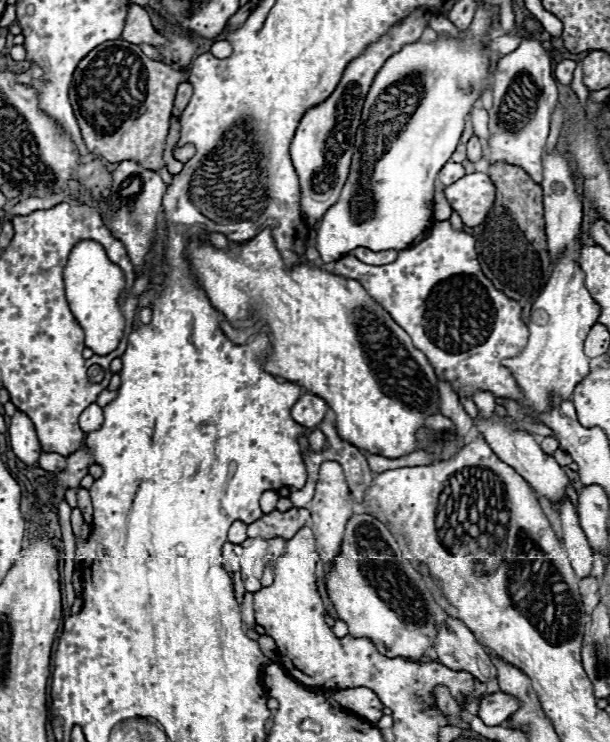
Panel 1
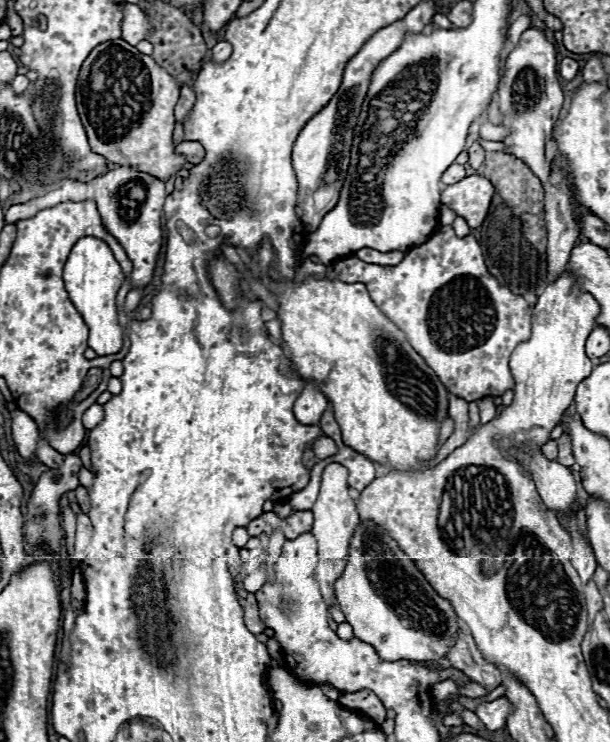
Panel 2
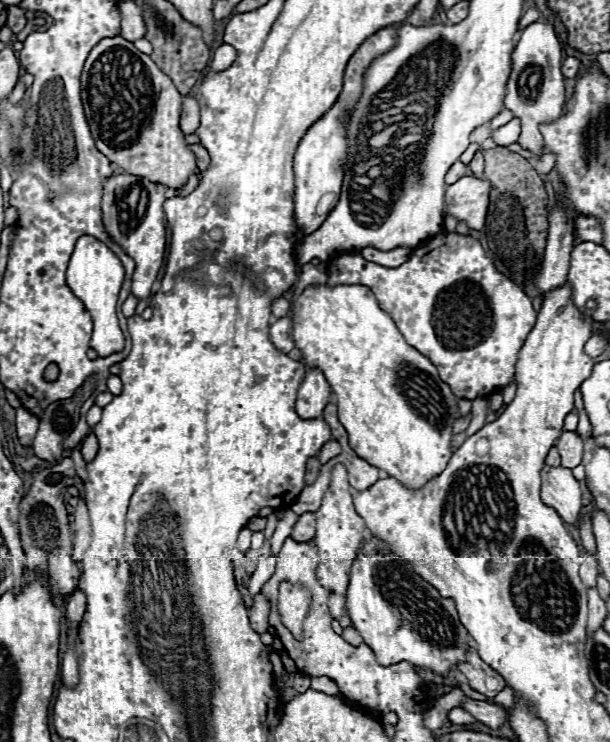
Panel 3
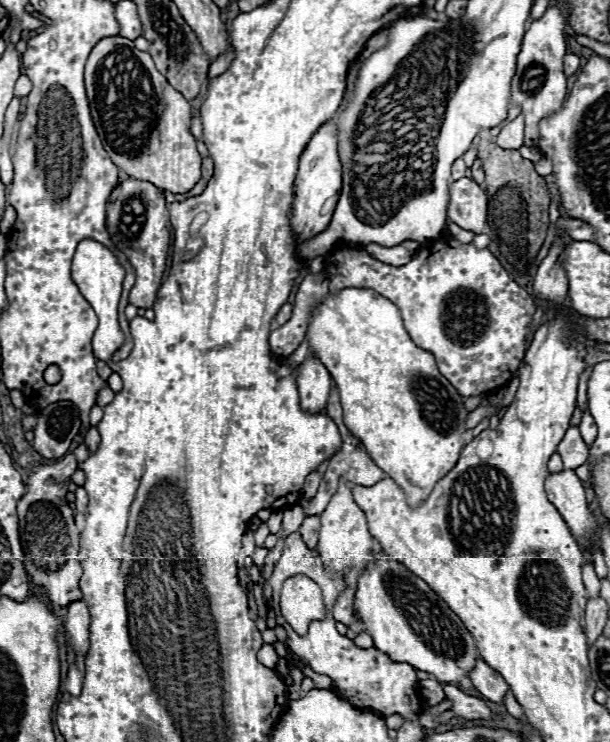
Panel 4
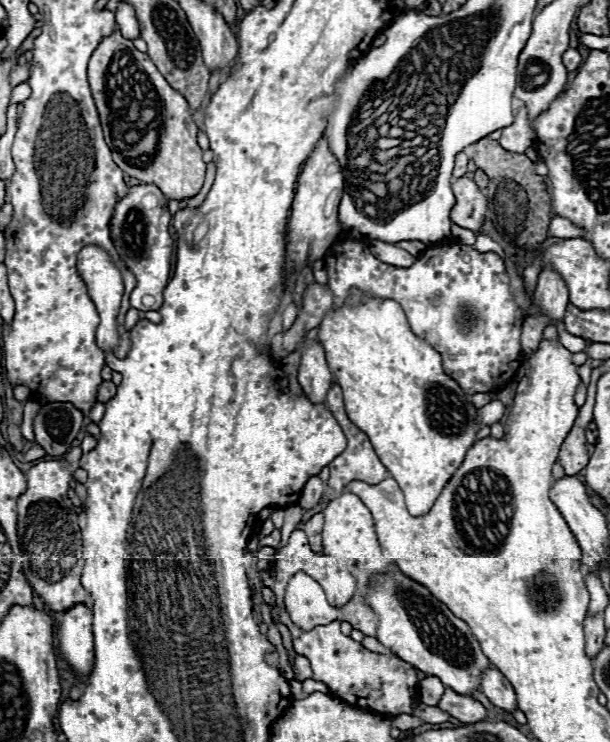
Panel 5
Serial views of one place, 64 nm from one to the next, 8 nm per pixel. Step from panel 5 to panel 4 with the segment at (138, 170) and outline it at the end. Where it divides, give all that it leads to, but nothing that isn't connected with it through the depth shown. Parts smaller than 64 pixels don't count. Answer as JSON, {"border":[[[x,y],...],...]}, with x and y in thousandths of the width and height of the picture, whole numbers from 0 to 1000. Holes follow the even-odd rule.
{"border":[[[167,51],[141,84],[138,116],[167,197],[197,229],[282,261],[302,261],[328,243],[331,213],[308,178],[311,137],[272,111],[243,70],[230,70],[216,59],[213,89],[213,54]]]}

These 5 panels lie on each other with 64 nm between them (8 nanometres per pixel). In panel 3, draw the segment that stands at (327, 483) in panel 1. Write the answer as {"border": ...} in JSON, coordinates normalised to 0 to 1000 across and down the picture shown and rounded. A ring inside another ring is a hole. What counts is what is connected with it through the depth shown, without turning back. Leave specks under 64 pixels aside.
{"border":[[[548,628],[544,631],[541,655],[538,655],[538,660],[528,671],[525,685],[515,693],[518,693],[515,730],[518,730],[521,744],[525,744],[525,757],[521,757],[521,765],[518,765],[518,776],[521,776],[521,784],[531,792],[541,795],[541,803],[538,803],[541,827],[548,833],[557,833],[557,830],[567,830],[567,819],[564,819],[564,801],[567,801],[567,790],[570,790],[567,776],[574,774],[577,755],[587,749],[590,730],[593,730],[593,714],[597,714],[597,701],[584,693],[580,679],[577,679],[574,652],[570,652],[570,642],[567,642],[564,628]]]}

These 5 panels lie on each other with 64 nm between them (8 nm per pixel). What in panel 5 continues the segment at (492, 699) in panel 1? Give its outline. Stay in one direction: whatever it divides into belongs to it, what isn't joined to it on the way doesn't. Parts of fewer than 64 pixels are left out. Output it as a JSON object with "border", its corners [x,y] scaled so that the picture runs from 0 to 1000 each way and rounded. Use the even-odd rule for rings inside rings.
{"border":[[[731,927],[725,943],[718,946],[718,954],[764,976],[787,973],[797,968],[797,954],[784,943],[761,938],[761,935],[744,935],[744,930],[738,927]]]}

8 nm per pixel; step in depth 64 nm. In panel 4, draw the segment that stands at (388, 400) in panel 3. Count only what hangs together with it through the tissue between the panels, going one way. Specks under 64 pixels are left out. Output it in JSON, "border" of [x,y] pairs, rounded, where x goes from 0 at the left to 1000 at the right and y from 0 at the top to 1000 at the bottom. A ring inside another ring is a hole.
{"border":[[[561,388],[557,394],[534,399],[521,412],[515,412],[515,418],[511,418],[511,423],[508,423],[508,437],[505,437],[505,445],[502,445],[502,458],[505,458],[505,466],[508,466],[508,477],[511,477],[515,482],[521,482],[521,485],[538,496],[538,501],[541,501],[541,507],[544,507],[551,523],[554,523],[557,544],[561,544],[561,553],[564,553],[564,571],[570,574],[570,580],[574,580],[574,582],[580,585],[580,590],[587,590],[587,596],[597,601],[600,612],[603,612],[649,652],[656,652],[656,658],[659,658],[659,660],[666,663],[666,668],[669,668],[672,682],[689,679],[689,677],[708,663],[708,658],[715,655],[715,650],[731,642],[731,636],[748,625],[748,620],[751,620],[751,615],[754,615],[754,606],[757,606],[757,601],[761,601],[761,596],[754,596],[754,588],[764,582],[764,580],[757,577],[757,569],[761,569],[764,561],[767,561],[767,553],[761,550],[761,539],[764,539],[764,536],[757,536],[754,531],[748,534],[748,523],[718,501],[711,480],[708,480],[705,474],[685,469],[685,466],[669,456],[652,415],[649,415],[643,407],[630,404],[626,399],[620,399],[613,391],[603,391],[603,388]]]}

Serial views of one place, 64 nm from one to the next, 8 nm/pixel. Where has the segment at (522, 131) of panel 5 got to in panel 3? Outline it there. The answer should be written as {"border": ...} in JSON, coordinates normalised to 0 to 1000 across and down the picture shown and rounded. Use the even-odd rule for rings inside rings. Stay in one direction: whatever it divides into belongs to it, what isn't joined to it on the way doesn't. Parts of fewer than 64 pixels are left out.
{"border":[[[836,162],[833,167],[813,173],[807,181],[807,189],[816,194],[816,197],[833,197],[833,194],[846,194],[849,191],[849,183],[852,183],[852,164],[849,162]]]}

